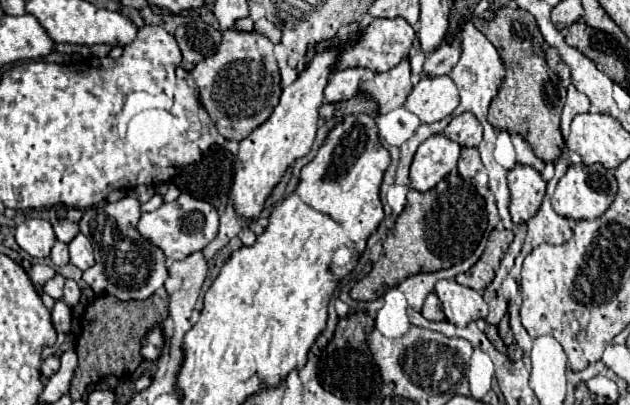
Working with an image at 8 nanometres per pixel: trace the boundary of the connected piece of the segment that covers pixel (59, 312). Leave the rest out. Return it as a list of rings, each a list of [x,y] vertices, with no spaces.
[[[55,300],[55,306],[51,310],[53,314],[53,326],[57,332],[67,332],[71,326],[71,308],[65,300]]]

